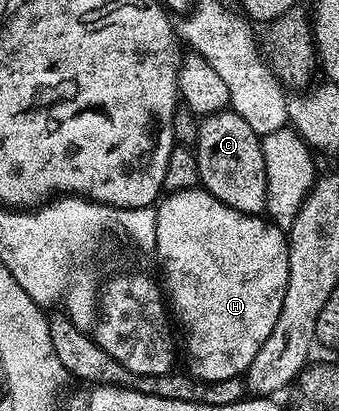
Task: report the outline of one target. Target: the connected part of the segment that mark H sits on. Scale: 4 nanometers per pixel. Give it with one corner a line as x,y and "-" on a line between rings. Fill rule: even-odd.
196,186
194,188
183,189
180,192
168,192
158,201
155,208
155,217
157,218
157,238
155,239
155,250
153,253
153,259
159,263
159,276
161,281
162,293
165,297
166,307
169,309
170,315
173,317
174,323
179,323
179,328
183,331
183,344
181,340
181,348
187,351
187,367
186,371
197,381
203,381
205,383
221,382
222,379
233,378
234,376
243,376
246,373
247,367
253,362
253,358
257,358
257,350
261,350
261,342
265,342
265,338
269,338
269,333
273,330
273,325
277,323
277,314
281,314
281,302
285,302
285,290
289,286
289,236
284,229
272,224
270,219
264,218
262,215
250,216
245,214
241,210
233,210
229,206
225,206
225,202
221,202
217,198
213,198
213,194
209,194
206,188
202,186

